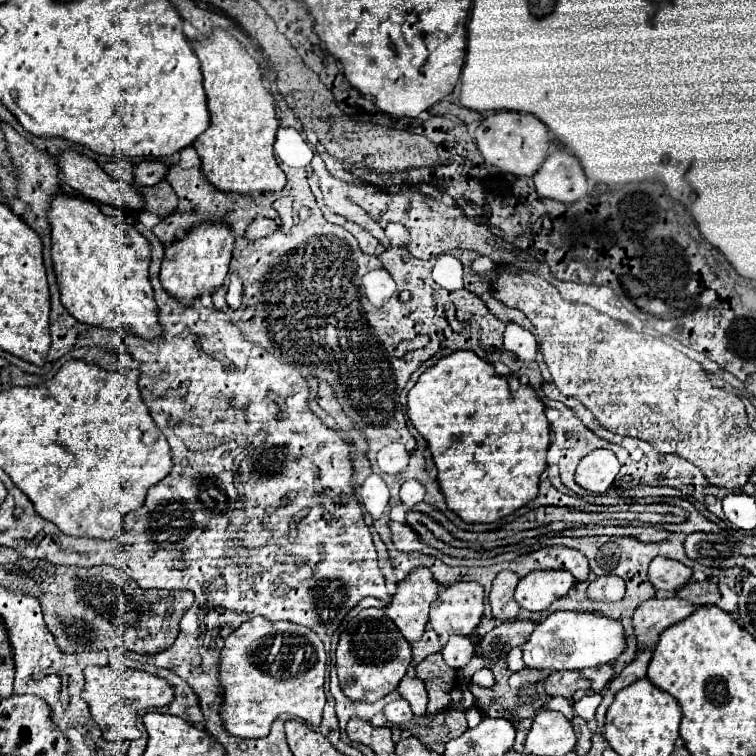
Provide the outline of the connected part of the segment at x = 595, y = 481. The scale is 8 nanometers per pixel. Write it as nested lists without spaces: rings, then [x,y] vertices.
[[[594,450],[586,454],[576,468],[576,484],[592,494],[606,494],[616,480],[620,462],[610,450]]]

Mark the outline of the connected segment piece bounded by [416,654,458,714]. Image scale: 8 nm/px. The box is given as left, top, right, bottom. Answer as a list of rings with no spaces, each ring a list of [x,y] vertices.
[[[430,654],[416,666],[416,676],[424,680],[430,696],[428,714],[434,714],[438,710],[446,710],[450,706],[450,690],[456,684],[456,670],[452,670],[440,654]]]

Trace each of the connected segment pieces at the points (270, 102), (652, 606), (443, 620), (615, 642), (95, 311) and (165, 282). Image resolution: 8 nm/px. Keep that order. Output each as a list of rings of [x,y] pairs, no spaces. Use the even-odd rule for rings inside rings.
[[[214,30],[204,42],[192,42],[192,48],[202,64],[210,110],[210,126],[194,142],[204,176],[218,190],[242,196],[282,190],[286,186],[286,174],[274,160],[274,140],[280,122],[276,118],[274,98],[262,84],[260,62],[224,30]]]
[[[670,596],[670,598],[650,598],[644,600],[632,616],[634,622],[634,634],[636,634],[636,644],[638,652],[644,652],[646,648],[656,646],[656,638],[660,632],[676,622],[680,622],[684,616],[692,614],[696,606],[690,606],[688,602]]]
[[[476,582],[446,586],[430,604],[430,626],[442,634],[470,636],[484,612],[484,588]]]
[[[552,612],[546,620],[538,622],[534,632],[522,646],[524,664],[542,670],[582,670],[598,664],[614,662],[624,650],[624,628],[606,616],[588,612]]]
[[[58,192],[48,208],[52,266],[64,308],[84,324],[134,332],[144,338],[160,334],[158,306],[148,280],[150,244],[122,218],[104,214],[92,200]]]
[[[206,222],[196,228],[192,228],[182,240],[172,242],[172,246],[166,248],[166,256],[162,260],[160,268],[160,282],[162,288],[176,298],[180,304],[192,304],[202,294],[214,294],[228,272],[228,264],[232,258],[234,238],[228,232],[228,228],[222,222]]]

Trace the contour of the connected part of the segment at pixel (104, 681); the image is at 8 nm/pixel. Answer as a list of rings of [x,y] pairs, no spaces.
[[[88,666],[84,676],[86,686],[82,698],[90,706],[90,714],[102,730],[102,738],[108,742],[140,738],[140,730],[136,728],[138,712],[148,710],[150,706],[168,706],[174,698],[174,690],[166,680],[126,666]]]

